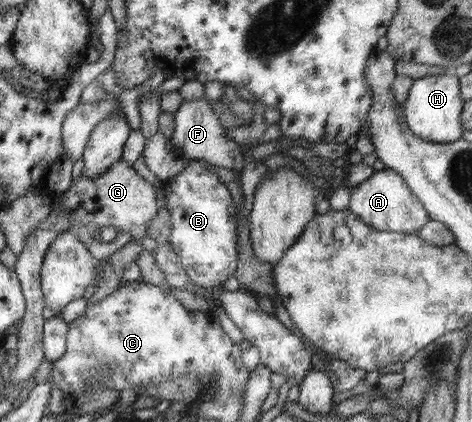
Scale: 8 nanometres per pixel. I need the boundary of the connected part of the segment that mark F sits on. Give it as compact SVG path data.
M207 98L184 101L175 112L175 126L170 138L171 148L180 158L200 159L207 163L223 166L234 171L244 166L244 155L241 154L239 144L226 136L226 127L222 126L220 118L210 107Z

